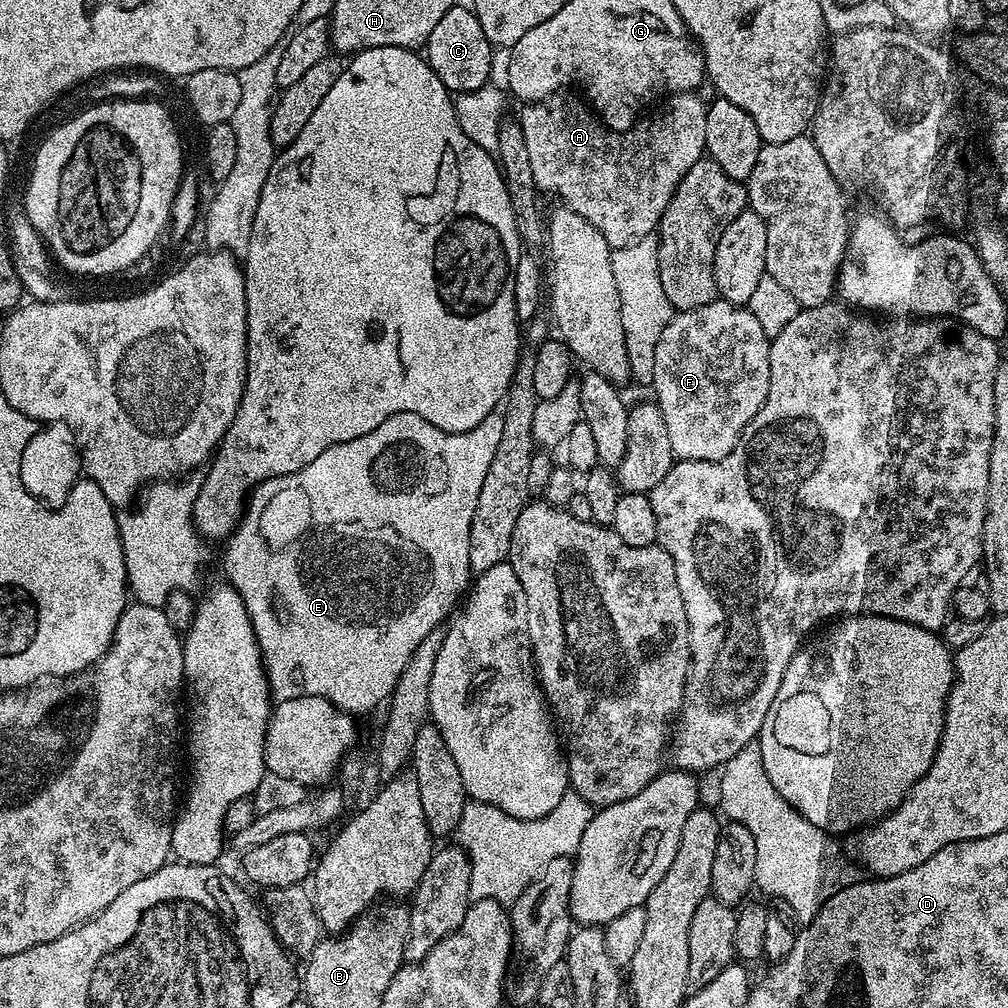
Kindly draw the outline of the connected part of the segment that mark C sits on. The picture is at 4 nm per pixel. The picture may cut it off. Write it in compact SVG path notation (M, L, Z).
M457 6L446 10L446 14L434 30L430 30L430 38L426 45L428 65L438 74L438 78L453 94L473 92L489 83L492 72L492 52L494 45L486 38L486 30L482 30L482 22L478 22L476 13L468 6Z

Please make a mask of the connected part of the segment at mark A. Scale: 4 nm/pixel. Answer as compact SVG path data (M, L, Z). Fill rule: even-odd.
M673 92L661 99L656 109L653 107L647 114L641 115L631 128L613 132L583 99L575 100L564 95L568 94L525 103L521 107L524 109L518 113L536 187L541 193L557 196L563 207L586 218L586 222L597 228L613 250L634 246L634 242L642 242L642 238L653 235L659 229L662 214L678 182L686 170L690 170L690 166L705 155L708 104L700 101L696 92Z

